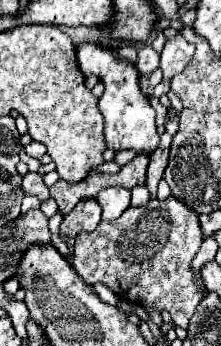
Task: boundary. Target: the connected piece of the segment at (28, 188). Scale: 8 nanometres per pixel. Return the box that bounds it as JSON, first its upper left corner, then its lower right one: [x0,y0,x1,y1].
[21,174,49,202]

